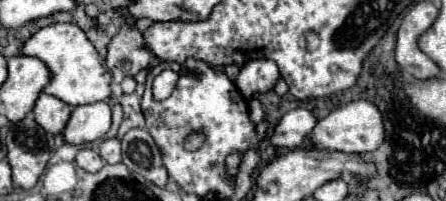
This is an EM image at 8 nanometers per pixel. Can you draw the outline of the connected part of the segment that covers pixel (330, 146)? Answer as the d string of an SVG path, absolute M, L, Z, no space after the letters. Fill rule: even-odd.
M356 100L356 102L348 102L342 108L336 108L326 118L322 118L316 124L316 128L312 130L310 146L324 148L324 150L364 154L364 152L376 150L384 140L386 140L386 128L384 128L384 120L382 120L382 114L376 108L376 104L372 104L368 100Z

